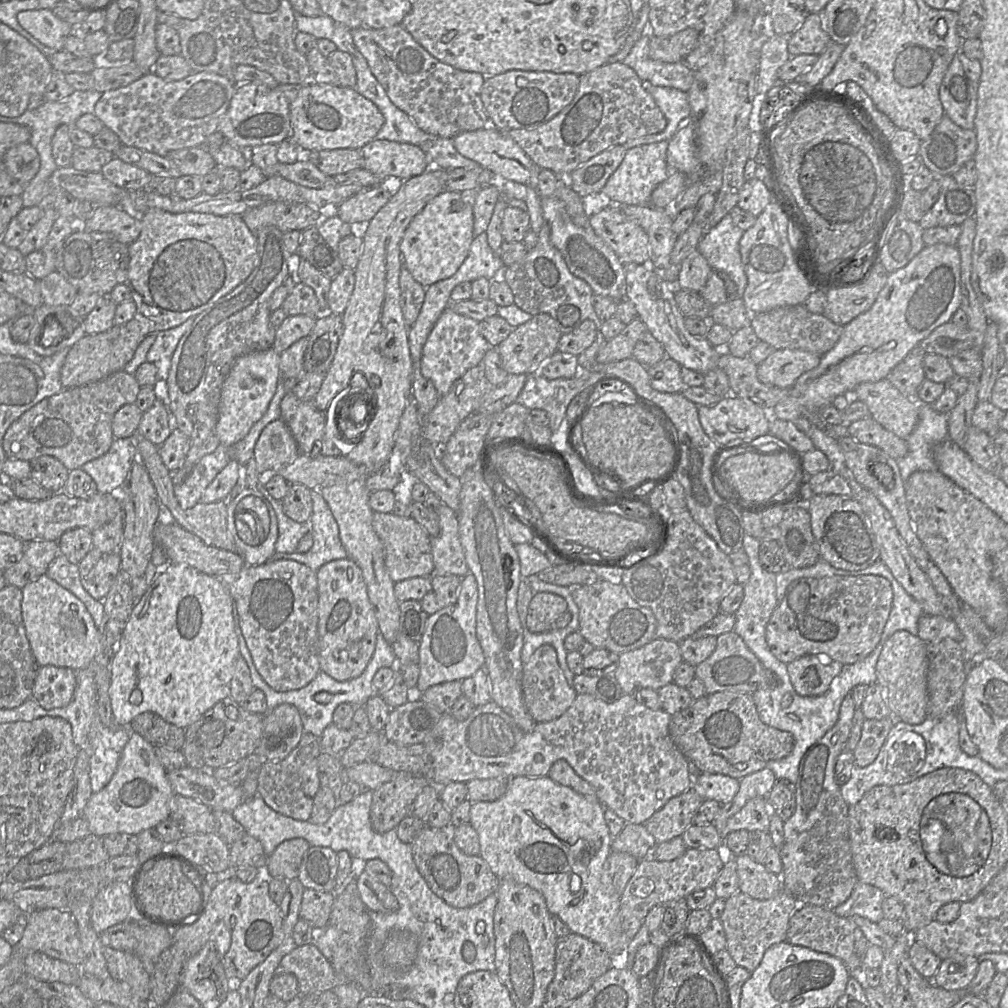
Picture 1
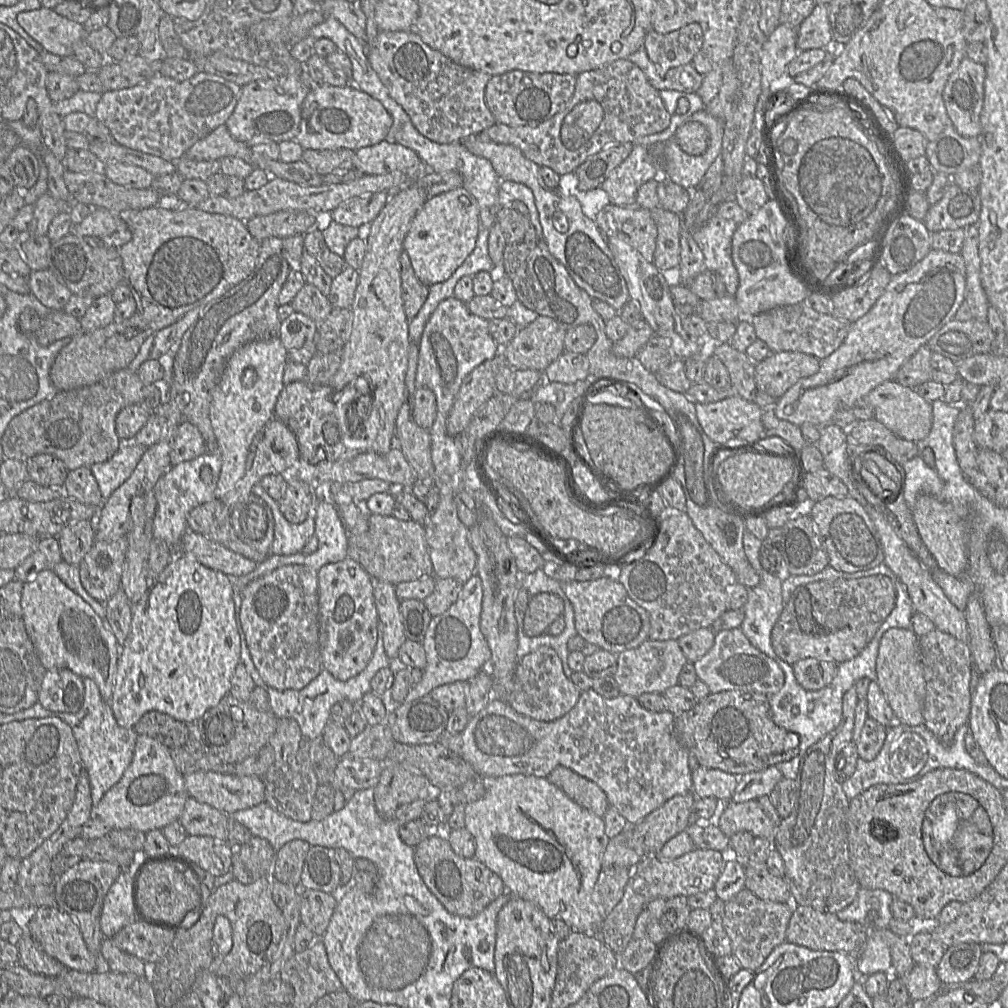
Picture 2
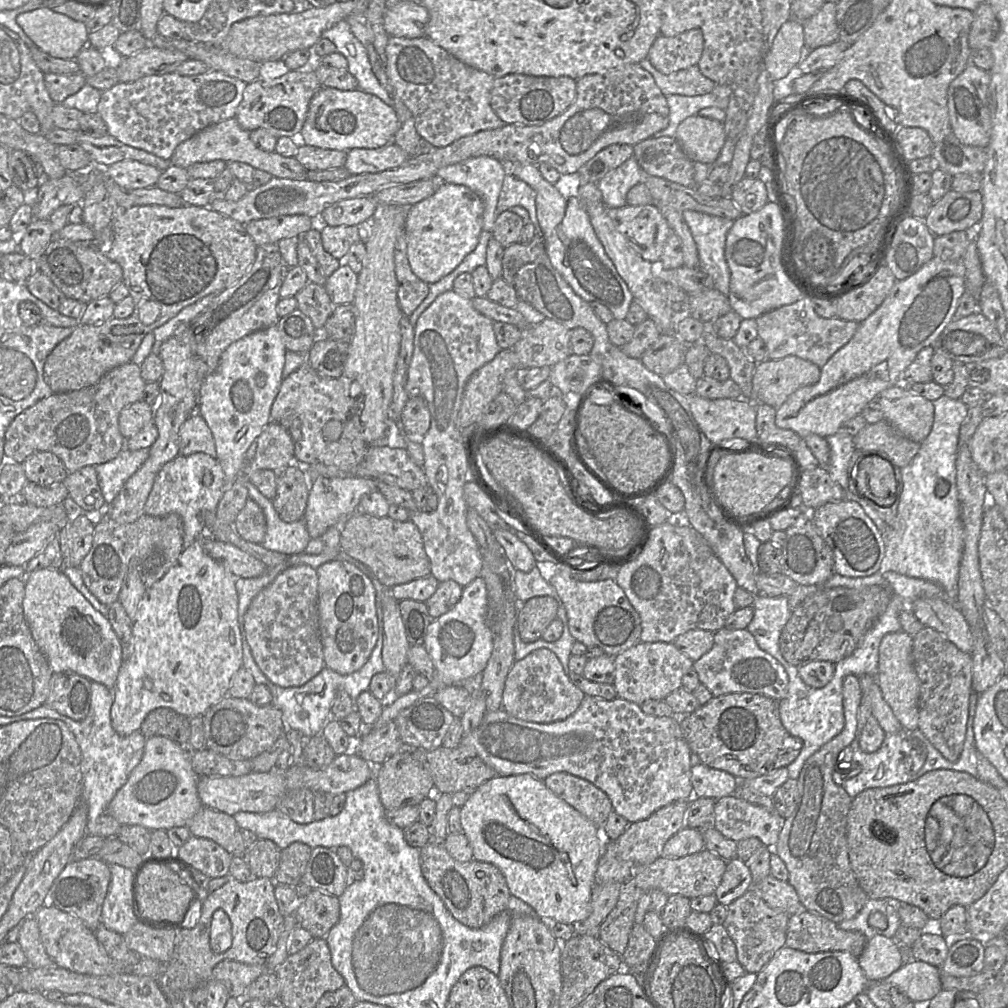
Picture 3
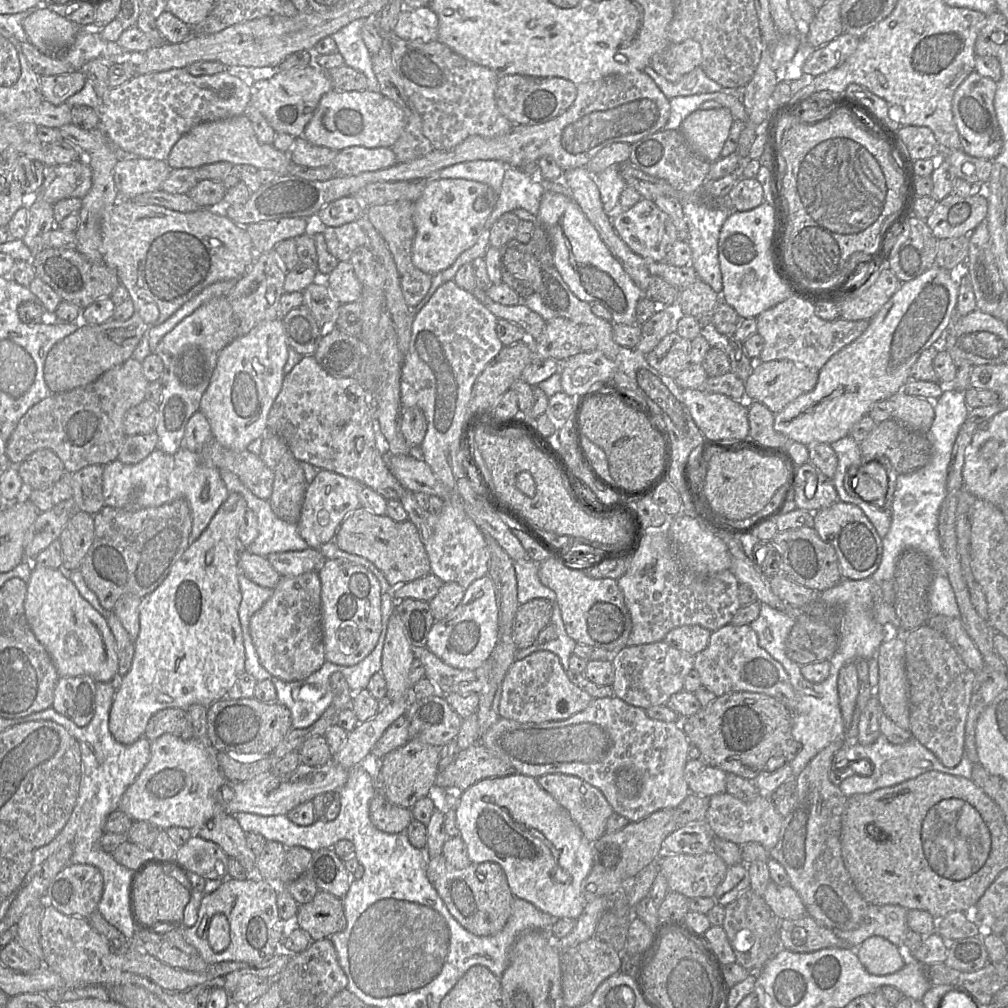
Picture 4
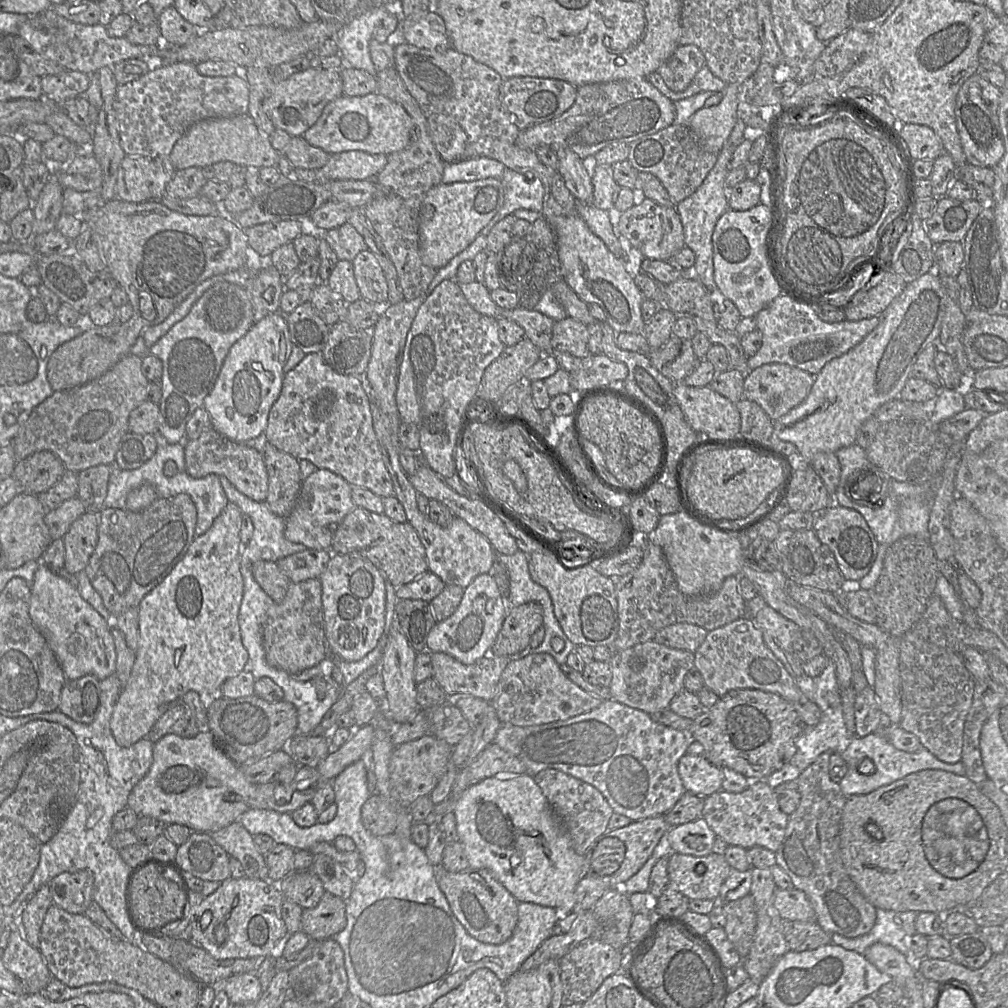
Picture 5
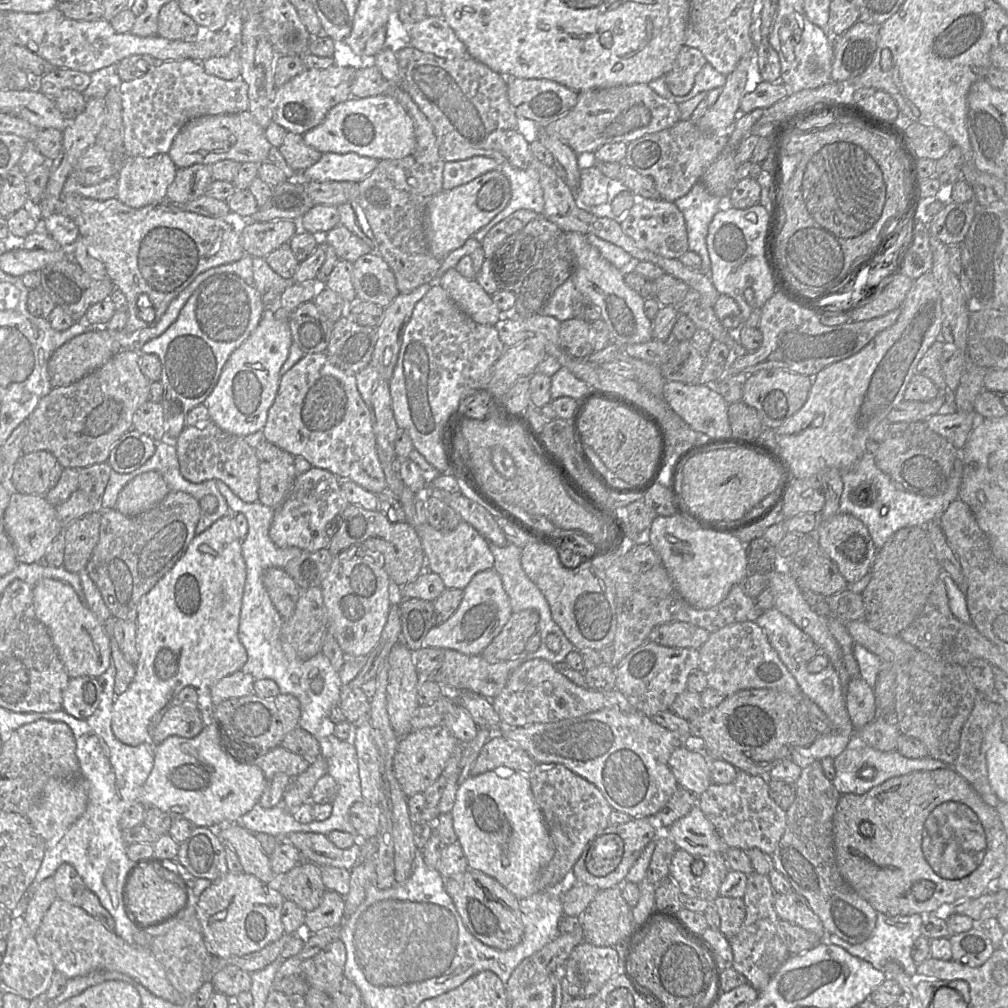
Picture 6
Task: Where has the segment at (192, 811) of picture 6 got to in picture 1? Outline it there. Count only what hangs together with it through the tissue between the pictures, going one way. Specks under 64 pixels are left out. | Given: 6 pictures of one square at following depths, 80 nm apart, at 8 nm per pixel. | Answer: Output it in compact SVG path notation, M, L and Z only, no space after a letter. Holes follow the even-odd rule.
M131 731L114 775L106 786L91 795L82 817L87 820L91 834L96 836L114 833L138 835L170 819L170 800L174 794L167 770L155 754L155 746Z

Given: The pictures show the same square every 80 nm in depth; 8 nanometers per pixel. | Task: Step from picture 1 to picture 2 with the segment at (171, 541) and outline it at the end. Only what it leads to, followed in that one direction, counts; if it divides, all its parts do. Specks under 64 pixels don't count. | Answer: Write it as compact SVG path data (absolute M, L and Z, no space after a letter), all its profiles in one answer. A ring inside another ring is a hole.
M191 530L184 534L180 552L191 555L205 567L231 578L247 575L258 565L255 561Z

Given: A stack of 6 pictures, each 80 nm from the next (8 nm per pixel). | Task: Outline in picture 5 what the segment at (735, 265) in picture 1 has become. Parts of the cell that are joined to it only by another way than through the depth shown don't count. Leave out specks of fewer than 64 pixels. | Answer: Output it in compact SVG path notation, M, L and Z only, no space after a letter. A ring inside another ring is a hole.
M724 145L718 158L702 184L697 190L676 204L684 229L684 242L695 254L693 275L705 286L707 291L717 295L717 286L714 281L713 243L712 235L718 219L729 209L728 191L725 188L725 179L728 175L728 163L737 146Z

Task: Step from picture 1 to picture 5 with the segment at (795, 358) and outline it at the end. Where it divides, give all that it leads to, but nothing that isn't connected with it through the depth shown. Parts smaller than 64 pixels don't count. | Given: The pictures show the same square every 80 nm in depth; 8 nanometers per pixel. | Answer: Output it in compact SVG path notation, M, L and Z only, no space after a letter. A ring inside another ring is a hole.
M784 363L764 364L746 372L743 398L757 403L772 421L776 421L808 396L814 381L814 375L797 367Z

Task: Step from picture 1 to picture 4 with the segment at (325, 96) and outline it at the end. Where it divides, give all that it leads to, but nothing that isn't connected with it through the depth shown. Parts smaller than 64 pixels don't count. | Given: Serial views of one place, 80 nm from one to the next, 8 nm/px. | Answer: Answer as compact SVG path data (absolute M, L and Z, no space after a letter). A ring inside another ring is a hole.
M332 89L322 96L312 119L304 129L303 136L313 145L338 151L352 146L390 148L399 139L404 128L403 110L380 92Z

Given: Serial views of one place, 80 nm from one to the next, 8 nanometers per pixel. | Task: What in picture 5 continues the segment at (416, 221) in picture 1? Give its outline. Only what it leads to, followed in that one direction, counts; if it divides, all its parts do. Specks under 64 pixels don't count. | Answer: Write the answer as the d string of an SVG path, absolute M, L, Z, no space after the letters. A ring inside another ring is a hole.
M498 178L440 183L426 194L419 221L419 253L424 265L440 269L465 250L504 204L505 192Z

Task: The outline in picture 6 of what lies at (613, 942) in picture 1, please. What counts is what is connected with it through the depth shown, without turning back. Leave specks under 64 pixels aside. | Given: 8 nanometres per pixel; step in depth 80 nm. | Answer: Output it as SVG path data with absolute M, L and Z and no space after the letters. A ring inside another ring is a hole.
M508 767L470 776L457 790L451 815L454 831L467 858L469 869L479 870L493 877L518 900L544 890L540 889L540 872L552 859L555 847L543 814L534 799L528 776Z

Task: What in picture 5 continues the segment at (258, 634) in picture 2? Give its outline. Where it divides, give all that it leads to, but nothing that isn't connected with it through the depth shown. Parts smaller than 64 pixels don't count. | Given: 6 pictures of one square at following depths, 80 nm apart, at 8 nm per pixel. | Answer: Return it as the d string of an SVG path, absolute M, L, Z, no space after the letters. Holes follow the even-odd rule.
M319 578L290 584L284 599L269 611L263 630L267 663L289 674L299 674L330 656L326 643L322 585Z

